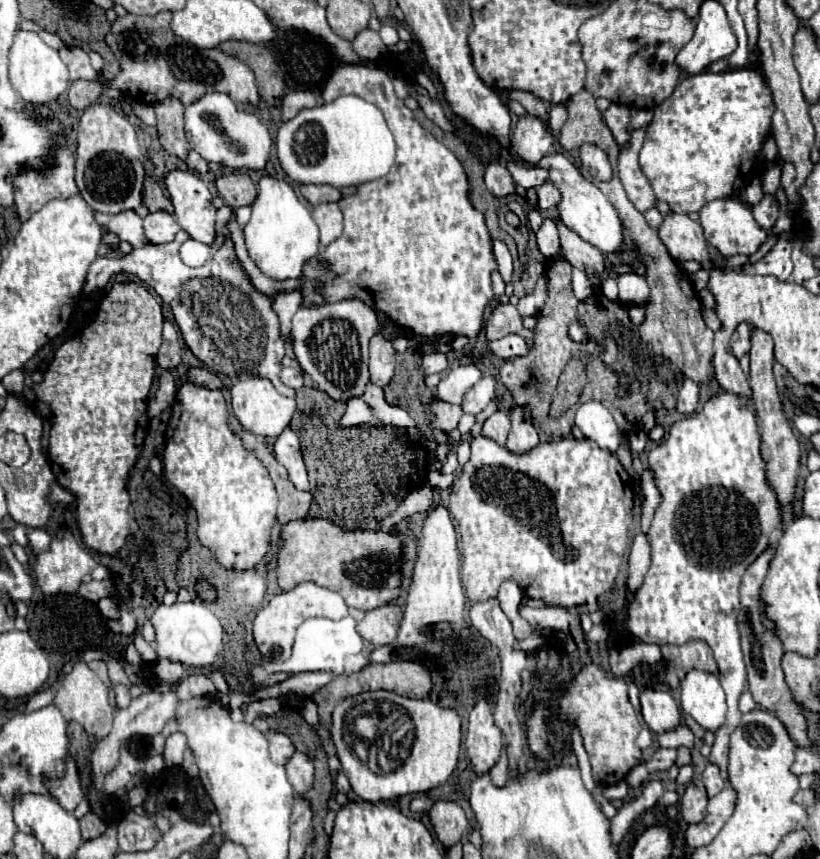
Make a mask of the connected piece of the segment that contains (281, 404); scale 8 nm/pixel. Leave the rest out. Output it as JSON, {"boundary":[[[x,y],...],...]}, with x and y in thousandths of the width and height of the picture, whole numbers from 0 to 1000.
{"boundary":[[[294,435],[289,447],[282,452],[282,473],[296,498],[311,508],[338,510],[350,496],[360,480],[360,466],[343,461],[335,449],[323,440]]]}

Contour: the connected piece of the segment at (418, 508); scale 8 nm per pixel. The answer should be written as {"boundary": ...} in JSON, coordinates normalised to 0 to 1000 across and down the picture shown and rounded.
{"boundary":[[[513,566],[509,570],[504,570],[494,584],[477,598],[472,601],[467,608],[465,608],[465,615],[470,619],[474,619],[477,615],[482,615],[484,610],[489,610],[494,603],[509,598],[509,596],[521,596],[526,589],[528,589],[528,573],[526,573],[526,566]]]}

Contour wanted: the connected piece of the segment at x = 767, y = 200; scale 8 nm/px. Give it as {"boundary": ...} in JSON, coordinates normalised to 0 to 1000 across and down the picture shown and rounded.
{"boundary":[[[930,228],[930,233],[926,237],[918,240],[918,254],[921,258],[940,272],[948,254],[950,254],[950,237],[945,233],[945,228]]]}

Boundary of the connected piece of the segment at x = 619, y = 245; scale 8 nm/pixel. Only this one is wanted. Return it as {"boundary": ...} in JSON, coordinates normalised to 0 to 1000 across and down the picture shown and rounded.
{"boundary":[[[667,179],[655,193],[670,198],[672,212],[684,221],[684,237],[682,237],[682,254],[684,258],[704,270],[711,279],[728,286],[733,293],[757,293],[762,284],[760,258],[750,244],[750,240],[740,233],[740,228],[687,182],[687,179]]]}

